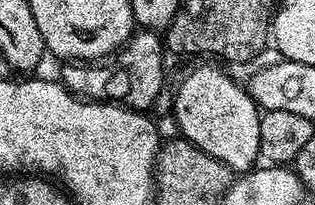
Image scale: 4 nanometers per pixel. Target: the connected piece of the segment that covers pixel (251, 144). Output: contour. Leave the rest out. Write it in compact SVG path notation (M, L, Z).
M213 65L195 66L172 94L171 117L181 128L180 136L234 171L249 171L258 164L261 115L248 88Z

